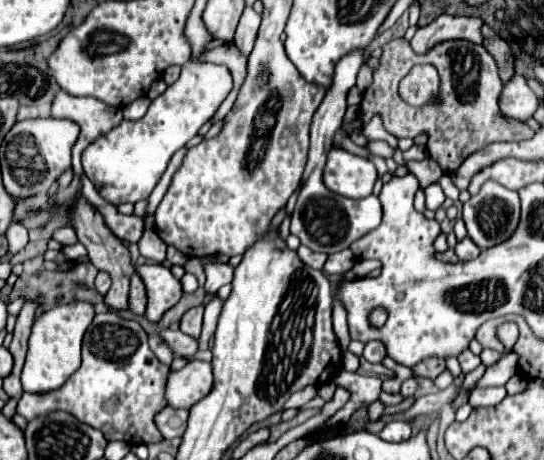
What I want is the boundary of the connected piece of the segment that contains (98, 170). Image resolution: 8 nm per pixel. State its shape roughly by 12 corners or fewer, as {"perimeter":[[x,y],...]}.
{"perimeter":[[187,62],[141,120],[83,150],[113,206],[147,200],[171,156],[233,88],[229,68]]}

